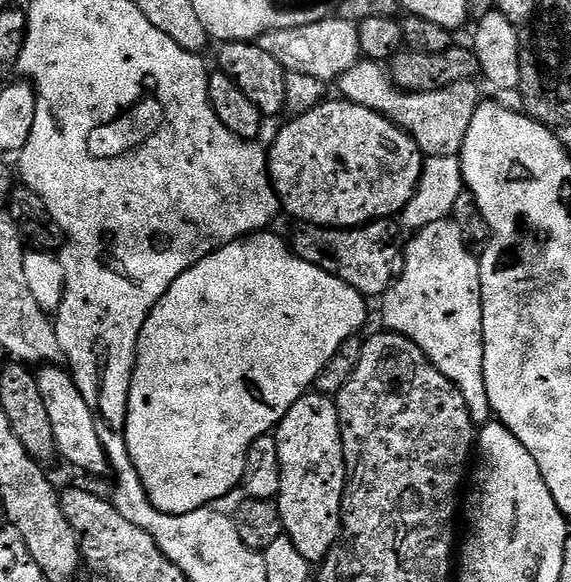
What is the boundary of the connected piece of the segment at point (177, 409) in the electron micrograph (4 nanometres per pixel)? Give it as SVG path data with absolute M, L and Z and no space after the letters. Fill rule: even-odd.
M259 231L243 236L241 241L233 241L230 245L220 247L210 253L200 263L196 263L156 303L156 307L148 315L138 340L138 361L134 365L132 387L128 399L128 419L126 420L126 442L132 455L132 463L136 471L140 471L140 479L146 488L148 499L161 513L184 514L203 510L213 506L221 497L226 497L234 488L242 485L242 476L246 470L246 456L256 443L256 439L273 434L278 424L288 415L292 403L300 400L317 382L327 363L335 357L342 346L351 340L353 333L362 329L366 321L367 298L357 293L344 279L336 279L336 275L328 275L320 267L312 267L312 263L304 263L304 259L295 257L294 250L286 245L271 231Z

